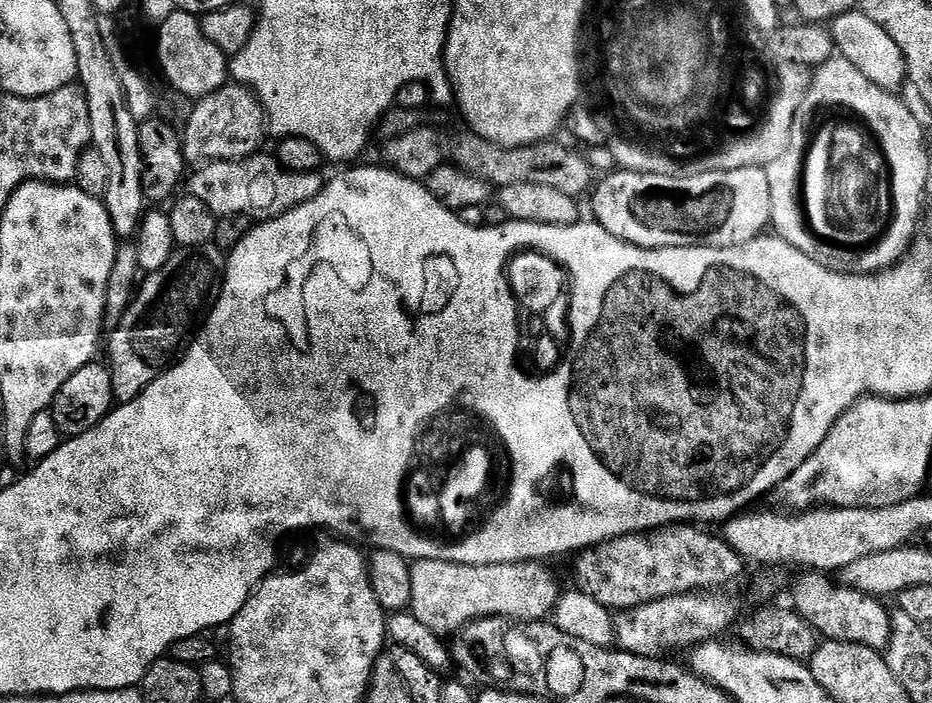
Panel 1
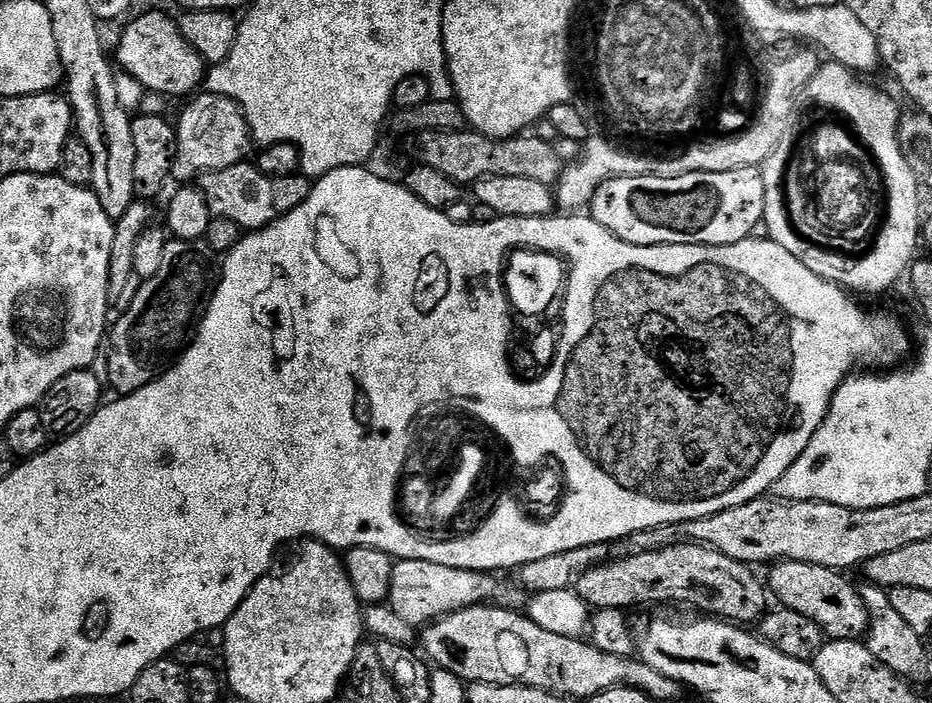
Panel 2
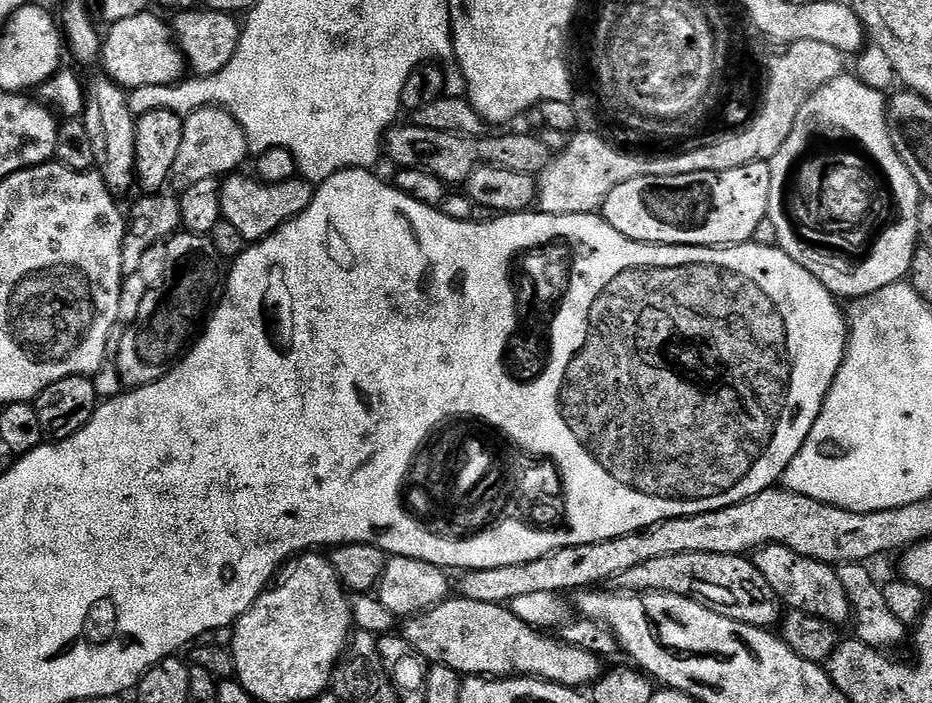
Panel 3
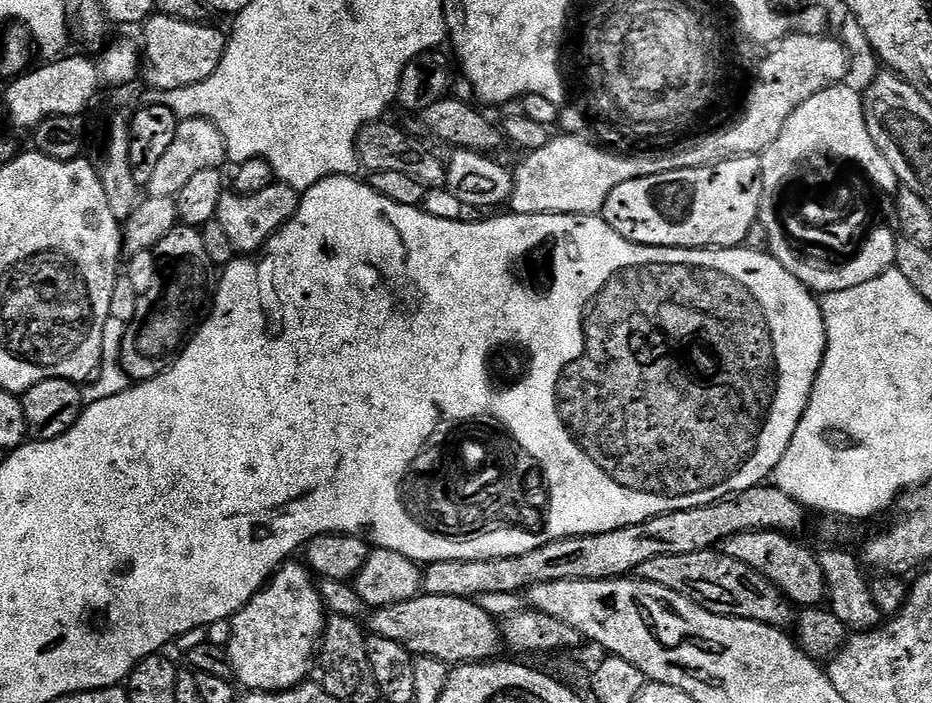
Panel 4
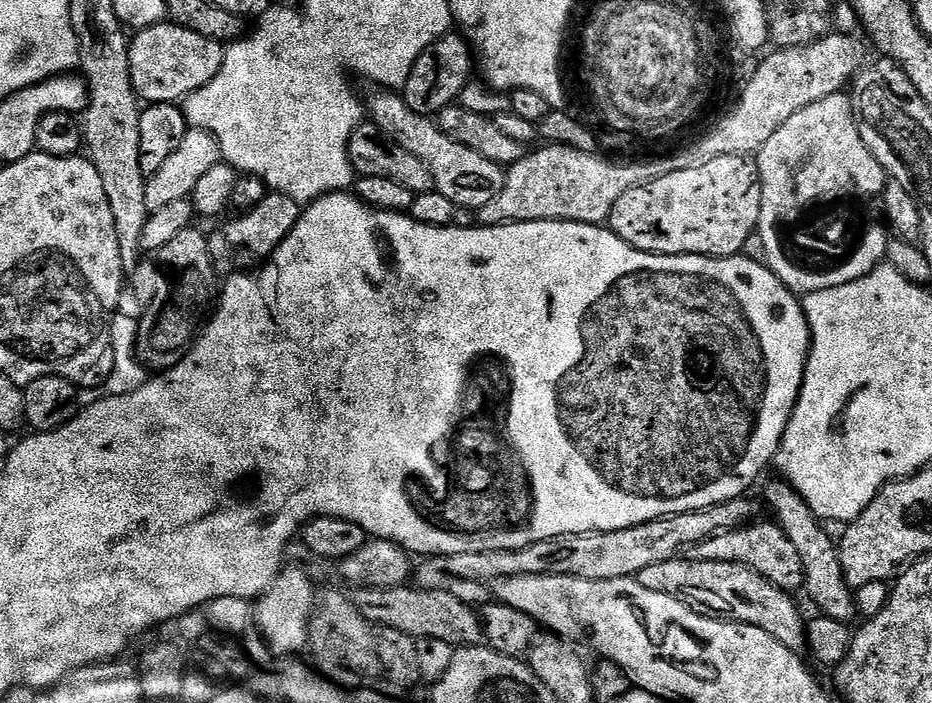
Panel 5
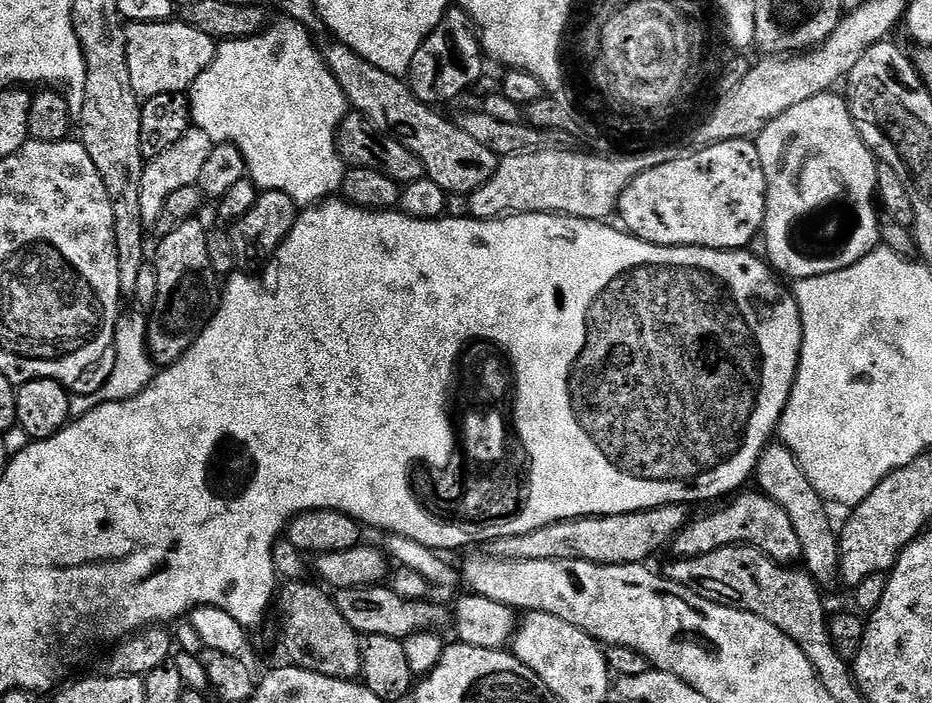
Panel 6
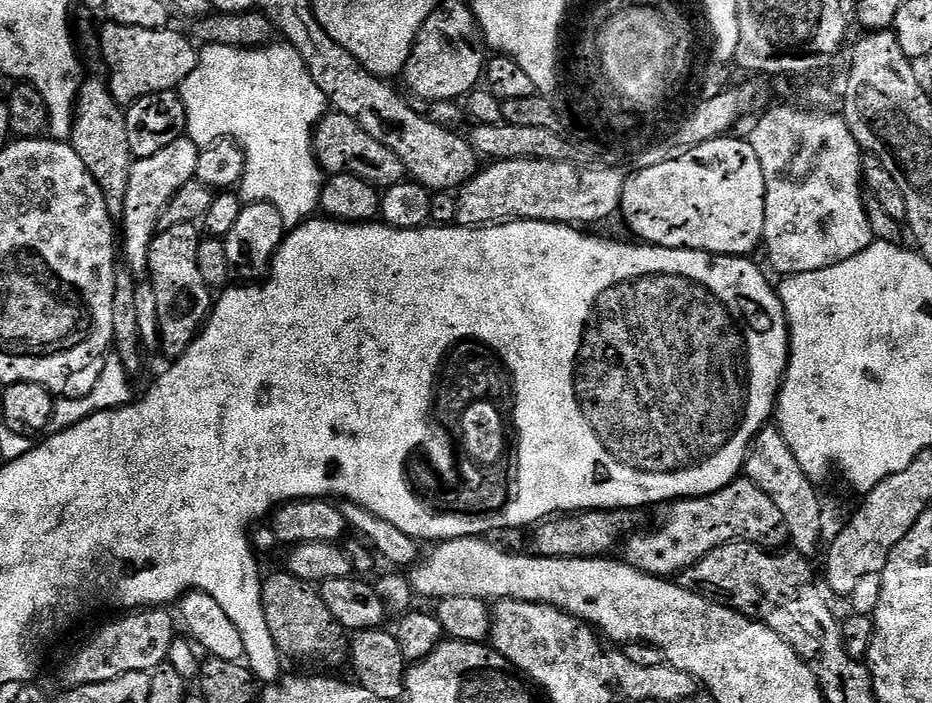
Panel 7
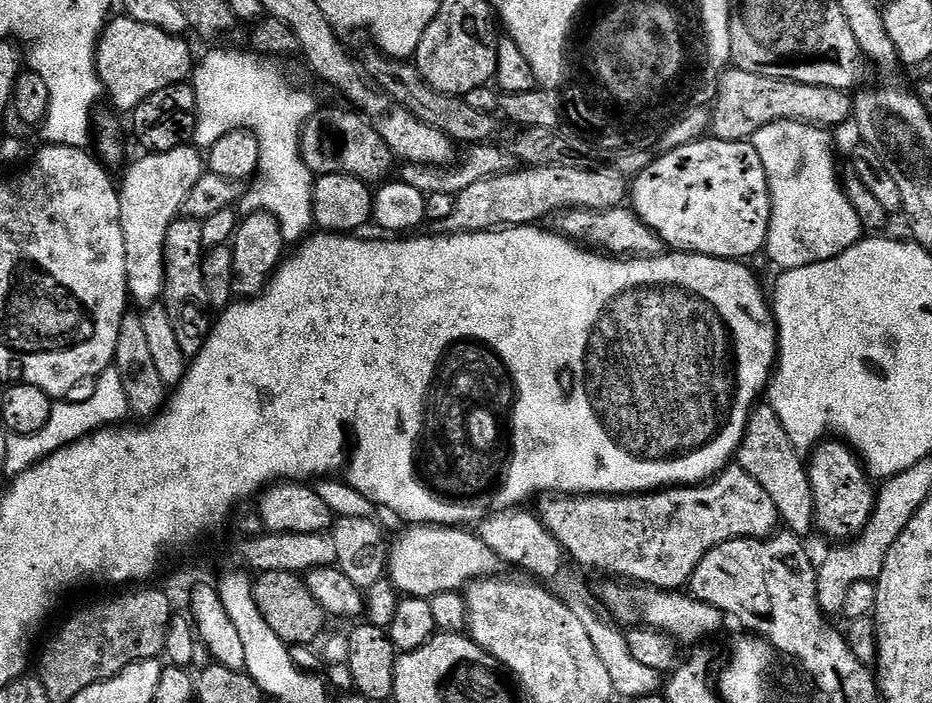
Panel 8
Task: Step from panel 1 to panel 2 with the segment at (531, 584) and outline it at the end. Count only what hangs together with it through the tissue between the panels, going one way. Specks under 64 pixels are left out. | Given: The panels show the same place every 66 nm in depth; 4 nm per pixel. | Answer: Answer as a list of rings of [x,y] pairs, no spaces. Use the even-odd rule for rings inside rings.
[[[396,560],[392,575],[390,605],[399,617],[415,626],[427,626],[433,620],[454,614],[463,608],[473,608],[476,604],[500,602],[508,588],[493,573],[475,568],[455,568],[442,566],[438,562],[421,560]]]

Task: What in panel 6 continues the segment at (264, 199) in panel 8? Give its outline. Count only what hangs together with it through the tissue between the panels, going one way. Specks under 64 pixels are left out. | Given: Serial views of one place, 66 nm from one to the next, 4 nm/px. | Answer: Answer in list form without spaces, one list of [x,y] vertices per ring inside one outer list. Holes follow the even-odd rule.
[[[276,24],[265,27],[263,32],[259,32],[256,36],[251,36],[245,40],[226,40],[217,47],[216,56],[210,62],[210,66],[206,66],[206,70],[202,70],[202,74],[198,74],[198,78],[192,83],[190,91],[187,93],[188,106],[190,109],[190,120],[199,131],[209,136],[213,145],[232,144],[238,149],[244,159],[244,166],[247,175],[250,177],[257,189],[265,192],[281,192],[284,196],[296,206],[315,206],[321,202],[327,201],[328,196],[339,193],[340,183],[344,180],[346,165],[340,159],[336,150],[336,137],[338,129],[346,119],[346,111],[349,109],[349,103],[344,99],[344,92],[338,86],[336,80],[333,80],[332,73],[328,71],[328,66],[324,62],[324,57],[308,41],[306,31],[298,28],[294,24]]]

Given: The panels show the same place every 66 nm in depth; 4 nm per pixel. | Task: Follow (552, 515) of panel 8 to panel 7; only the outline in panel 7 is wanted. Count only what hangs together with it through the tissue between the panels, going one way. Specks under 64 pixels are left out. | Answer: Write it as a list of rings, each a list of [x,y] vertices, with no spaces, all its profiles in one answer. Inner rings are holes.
[[[747,478],[734,479],[722,490],[709,496],[671,501],[661,512],[664,513],[660,516],[660,525],[653,532],[638,533],[639,531],[637,531],[635,534],[629,535],[623,545],[625,548],[622,556],[627,564],[638,569],[639,572],[645,572],[651,576],[679,577],[680,573],[697,564],[702,558],[706,558],[706,554],[710,554],[723,544],[739,542],[741,544],[756,544],[765,550],[780,550],[789,543],[786,518],[782,518],[778,506],[774,506],[774,498],[762,494],[762,490],[758,490],[758,486],[754,486],[754,482]]]

